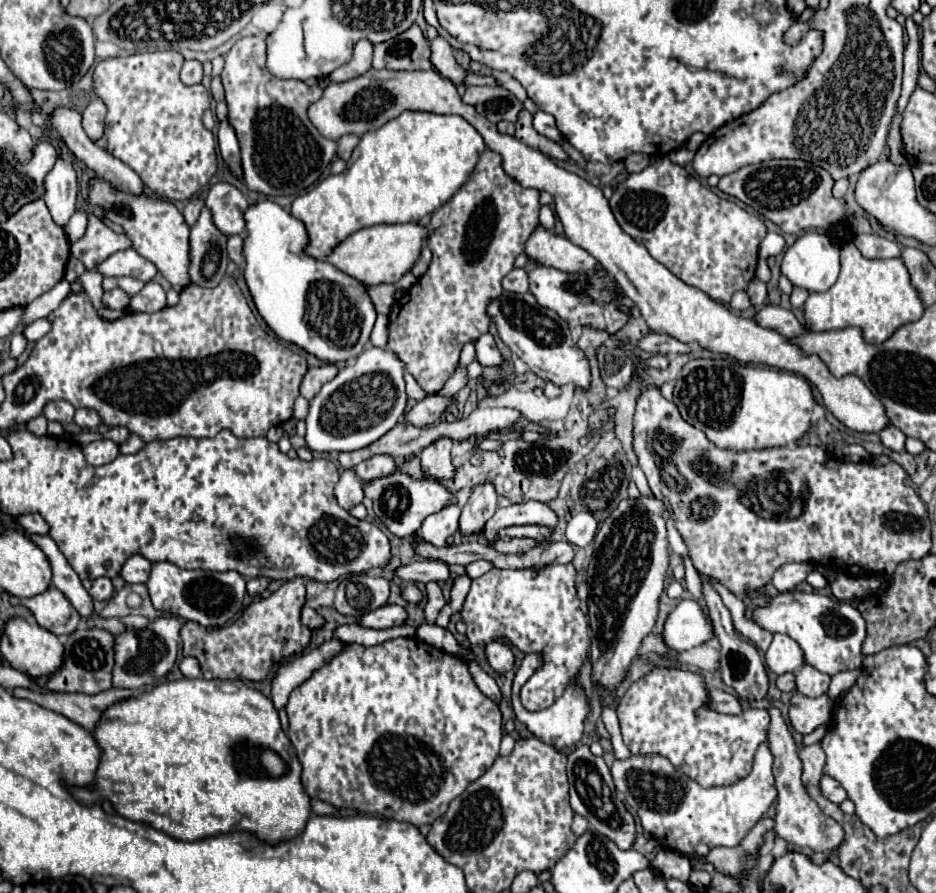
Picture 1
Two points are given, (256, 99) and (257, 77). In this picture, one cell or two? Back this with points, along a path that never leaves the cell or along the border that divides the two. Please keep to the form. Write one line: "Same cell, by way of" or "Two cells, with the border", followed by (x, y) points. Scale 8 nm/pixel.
Same cell, by way of (252, 94)

